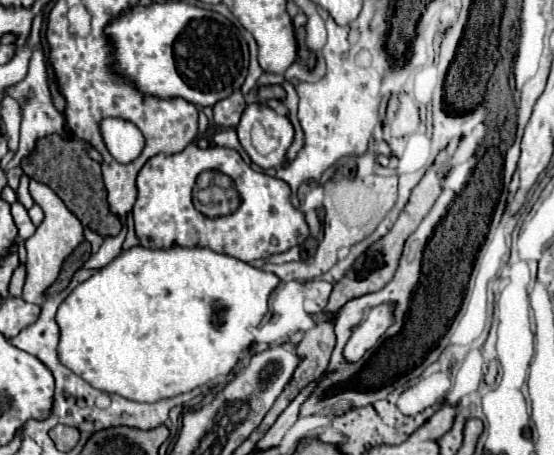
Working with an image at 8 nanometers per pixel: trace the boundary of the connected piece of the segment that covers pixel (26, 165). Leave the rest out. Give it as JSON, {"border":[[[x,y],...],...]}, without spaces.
{"border":[[[48,135],[36,143],[36,149],[28,157],[22,159],[20,167],[30,179],[48,185],[66,203],[66,207],[82,221],[84,227],[96,231],[102,237],[112,237],[120,233],[122,223],[118,215],[114,215],[108,207],[100,165],[88,157],[86,143],[78,139]]]}

